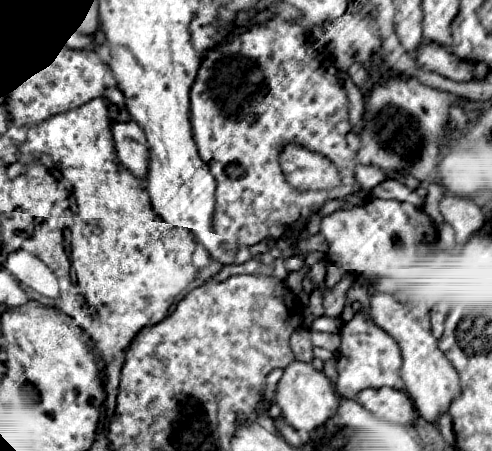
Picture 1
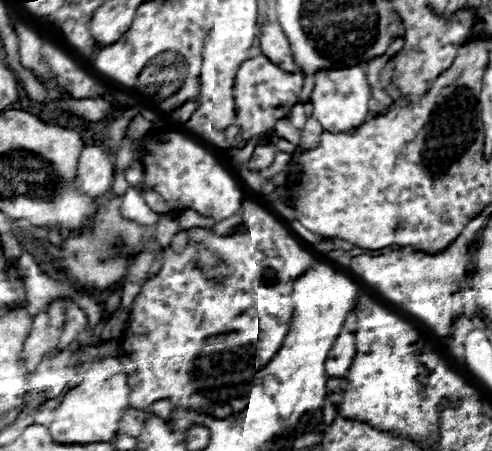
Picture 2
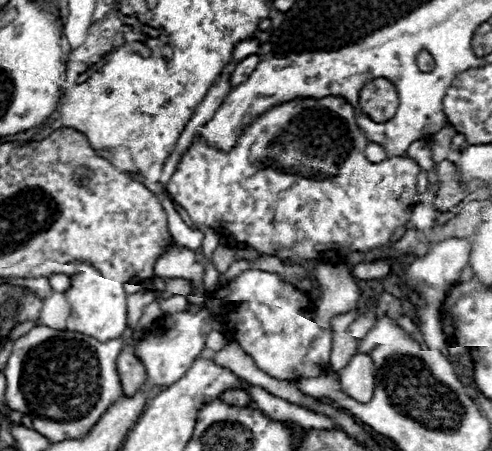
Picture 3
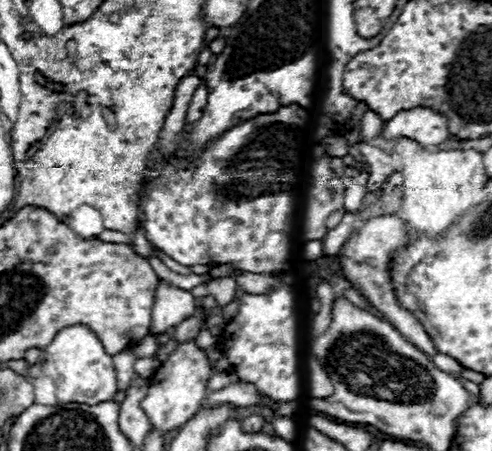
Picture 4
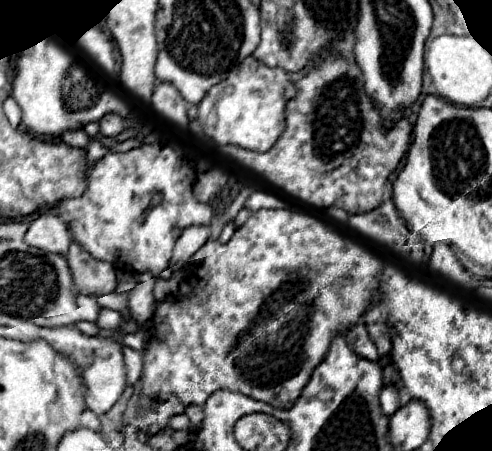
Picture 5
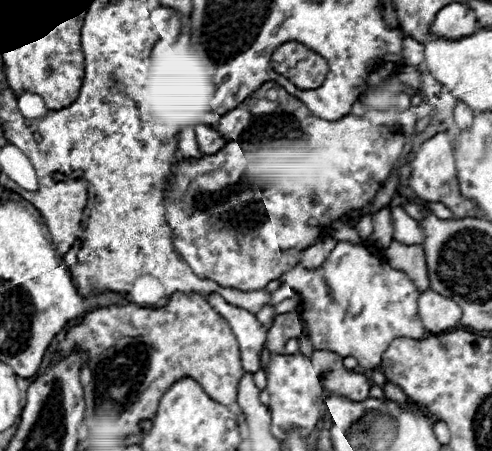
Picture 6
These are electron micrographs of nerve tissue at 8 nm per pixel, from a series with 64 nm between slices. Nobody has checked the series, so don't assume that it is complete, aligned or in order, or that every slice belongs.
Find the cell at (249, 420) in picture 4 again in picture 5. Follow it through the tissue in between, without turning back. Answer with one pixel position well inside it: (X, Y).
(112, 124)

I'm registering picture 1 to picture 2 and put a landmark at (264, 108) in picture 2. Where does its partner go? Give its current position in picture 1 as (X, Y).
(357, 342)

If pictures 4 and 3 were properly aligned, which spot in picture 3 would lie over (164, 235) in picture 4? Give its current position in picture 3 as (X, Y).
(186, 189)

